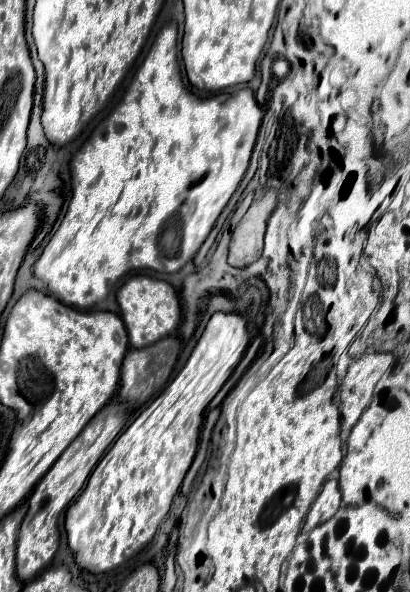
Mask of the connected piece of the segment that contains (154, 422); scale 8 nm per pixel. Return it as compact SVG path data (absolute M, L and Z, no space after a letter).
M215 313L173 383L121 433L99 461L85 491L65 517L69 549L75 553L79 567L93 573L111 571L127 561L127 551L133 557L153 539L193 463L203 411L239 365L247 345L245 317Z

